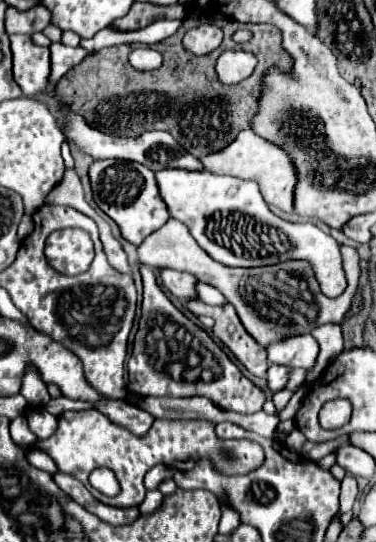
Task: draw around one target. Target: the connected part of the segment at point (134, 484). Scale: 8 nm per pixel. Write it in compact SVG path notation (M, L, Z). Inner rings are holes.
M91 408L88 410L79 410L79 412L63 412L58 419L58 428L55 433L43 442L37 442L35 446L43 446L43 450L49 456L53 456L53 460L57 462L59 470L65 472L65 474L71 474L75 476L77 480L81 480L85 484L85 488L91 490L93 496L97 496L99 502L105 502L109 506L119 506L119 508L129 508L129 506L139 506L145 498L145 486L143 486L143 476L147 470L151 470L153 466L157 464L165 464L165 466L171 466L173 470L181 470L181 472L187 472L191 468L195 468L195 464L201 460L201 458L209 458L213 464L215 464L215 470L217 472L223 472L223 474L247 474L247 472L253 472L255 468L259 468L259 464L263 464L265 456L263 456L263 448L251 440L219 440L219 436L215 436L215 430L213 430L213 422L179 422L179 420L155 420L153 422L153 428L145 434L145 436L133 436L129 430L117 426L115 422L111 422L109 418L105 418L104 414L97 412L97 410ZM221 448L223 450L229 450L229 452L235 452L235 460L227 460L223 454L221 454ZM99 466L107 466L115 472L119 484L121 484L121 492L115 496L115 498L109 498L109 496L103 496L101 492L97 492L91 484L89 484L89 474L99 468Z

